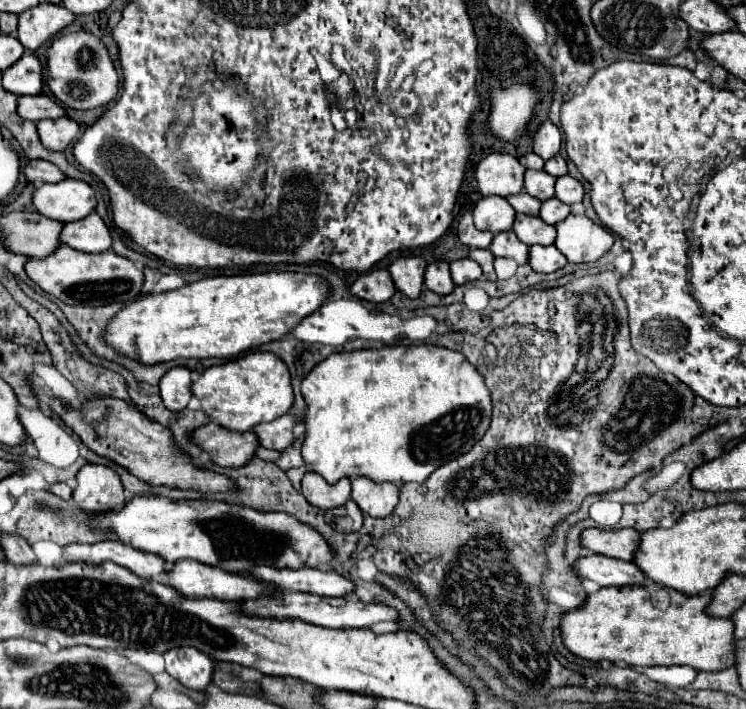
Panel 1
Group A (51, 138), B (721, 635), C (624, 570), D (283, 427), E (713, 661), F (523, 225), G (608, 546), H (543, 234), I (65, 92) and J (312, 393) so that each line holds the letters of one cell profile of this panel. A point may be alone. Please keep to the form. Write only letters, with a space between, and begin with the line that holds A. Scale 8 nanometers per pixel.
A
B E
C
D
F H
G
I
J

